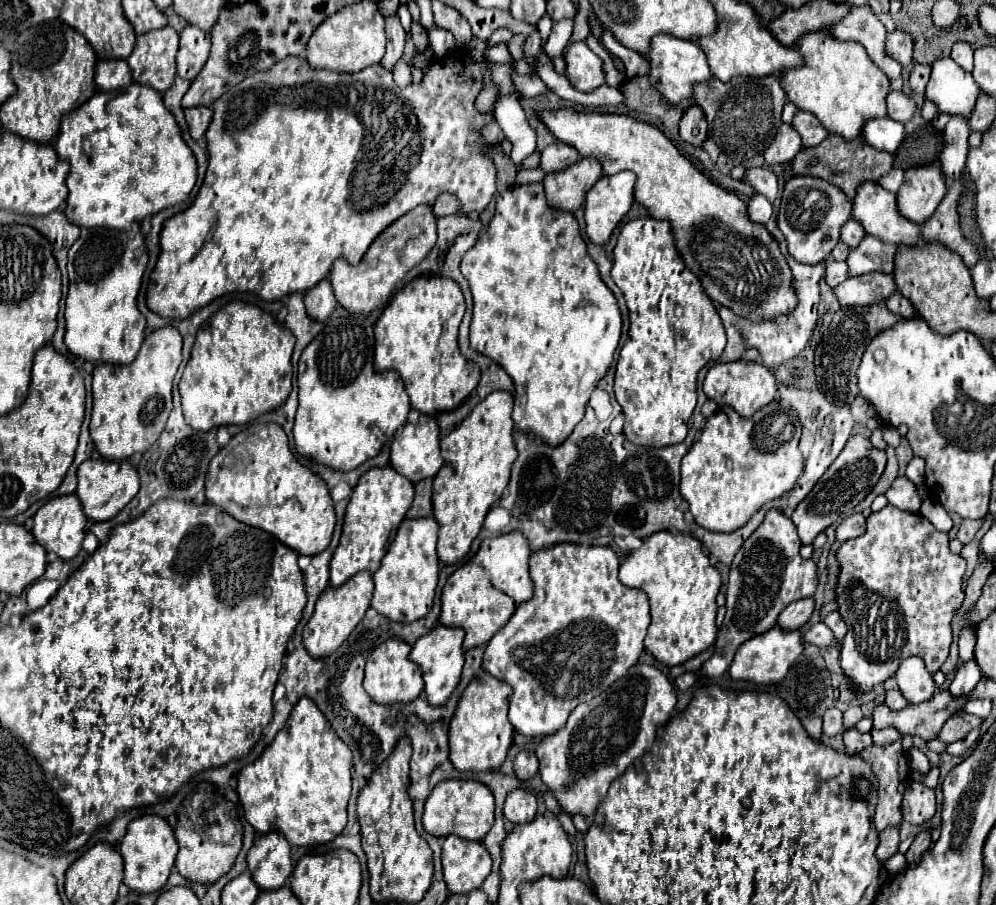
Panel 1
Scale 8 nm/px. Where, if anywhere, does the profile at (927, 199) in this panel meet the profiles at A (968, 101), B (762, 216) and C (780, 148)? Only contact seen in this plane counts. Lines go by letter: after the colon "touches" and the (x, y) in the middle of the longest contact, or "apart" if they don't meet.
A: apart
B: apart
C: apart

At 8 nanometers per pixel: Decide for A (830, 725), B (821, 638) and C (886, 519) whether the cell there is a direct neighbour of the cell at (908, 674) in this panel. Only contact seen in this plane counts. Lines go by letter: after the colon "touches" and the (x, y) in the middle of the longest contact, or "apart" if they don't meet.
A: apart
B: apart
C: touches (917, 657)

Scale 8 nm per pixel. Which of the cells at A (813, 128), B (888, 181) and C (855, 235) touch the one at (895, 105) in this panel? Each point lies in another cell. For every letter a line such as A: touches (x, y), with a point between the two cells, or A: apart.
A: apart
B: apart
C: apart

